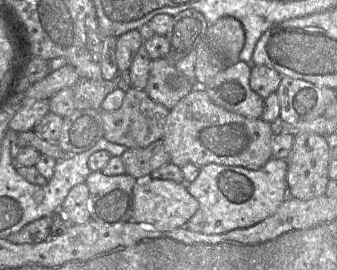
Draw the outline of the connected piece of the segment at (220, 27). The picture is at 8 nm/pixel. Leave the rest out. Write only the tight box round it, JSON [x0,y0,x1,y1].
[206,16,245,65]

